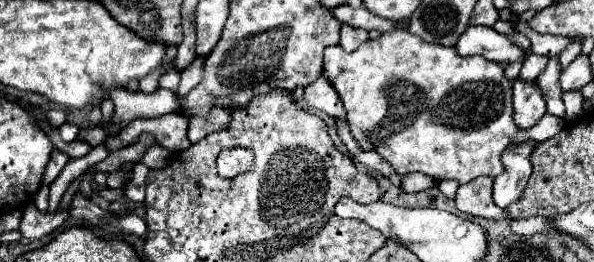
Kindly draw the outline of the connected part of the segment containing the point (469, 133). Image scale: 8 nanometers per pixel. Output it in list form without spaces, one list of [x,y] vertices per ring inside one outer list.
[[[407,30],[381,34],[377,40],[363,42],[355,52],[329,46],[323,58],[323,76],[339,94],[351,136],[359,148],[379,152],[401,178],[407,172],[421,172],[435,182],[457,180],[459,184],[467,184],[477,176],[495,178],[503,172],[501,154],[509,144],[519,144],[527,138],[547,140],[563,128],[563,122],[557,120],[557,124],[519,130],[513,122],[511,82],[505,78],[501,64],[479,56],[461,58],[453,48],[427,44]]]

